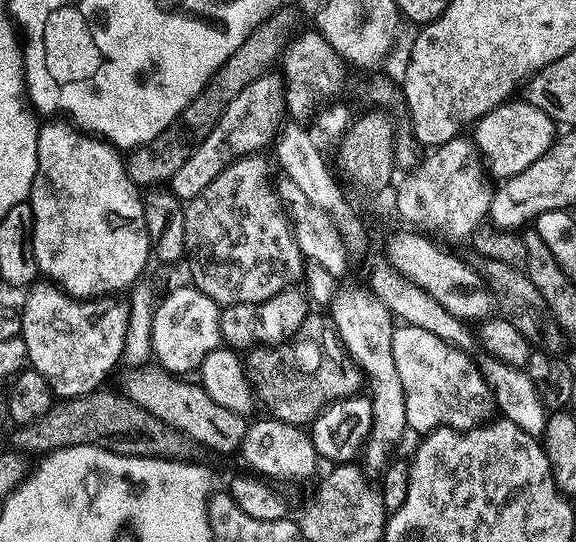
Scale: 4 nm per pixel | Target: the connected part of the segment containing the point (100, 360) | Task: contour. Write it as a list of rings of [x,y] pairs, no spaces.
[[[54,281],[35,282],[25,295],[26,300],[20,303],[21,339],[27,346],[29,366],[47,380],[59,400],[99,390],[105,384],[102,382],[113,373],[114,366],[123,362],[131,304],[116,299],[120,297],[81,299],[67,294]]]

